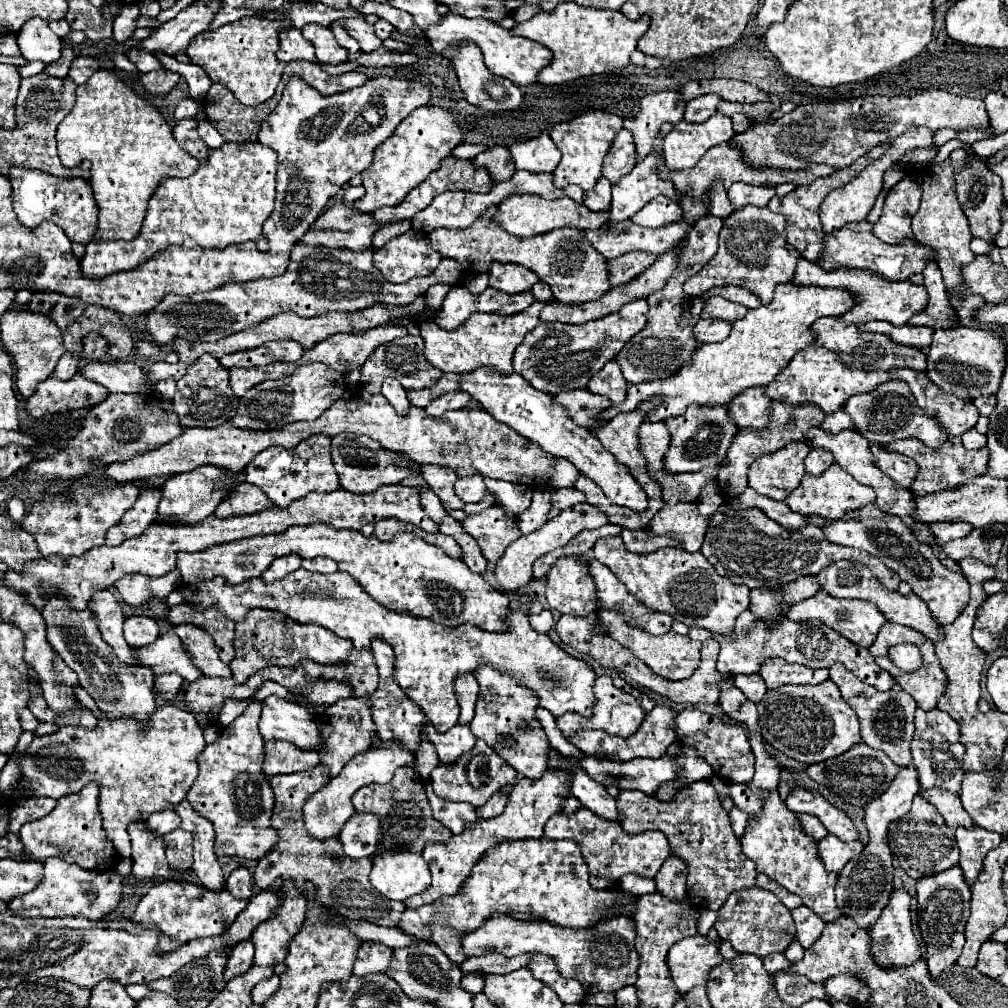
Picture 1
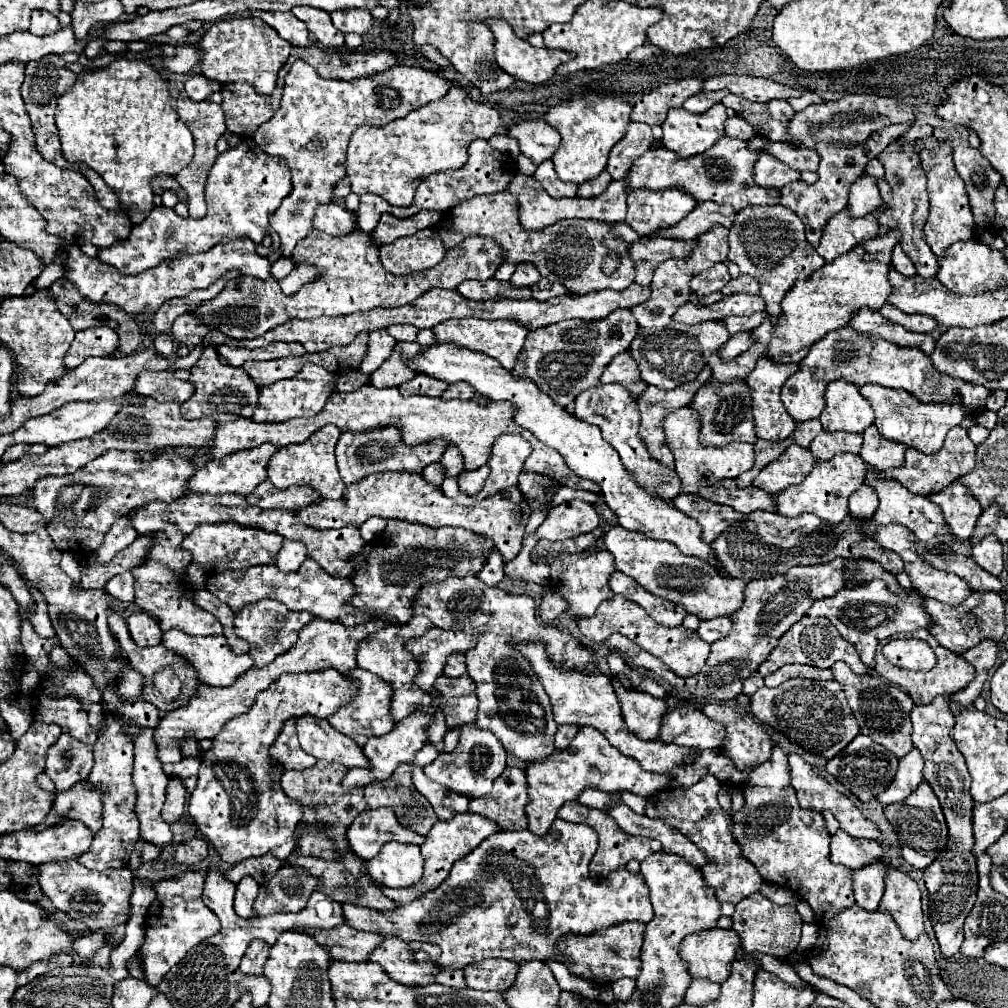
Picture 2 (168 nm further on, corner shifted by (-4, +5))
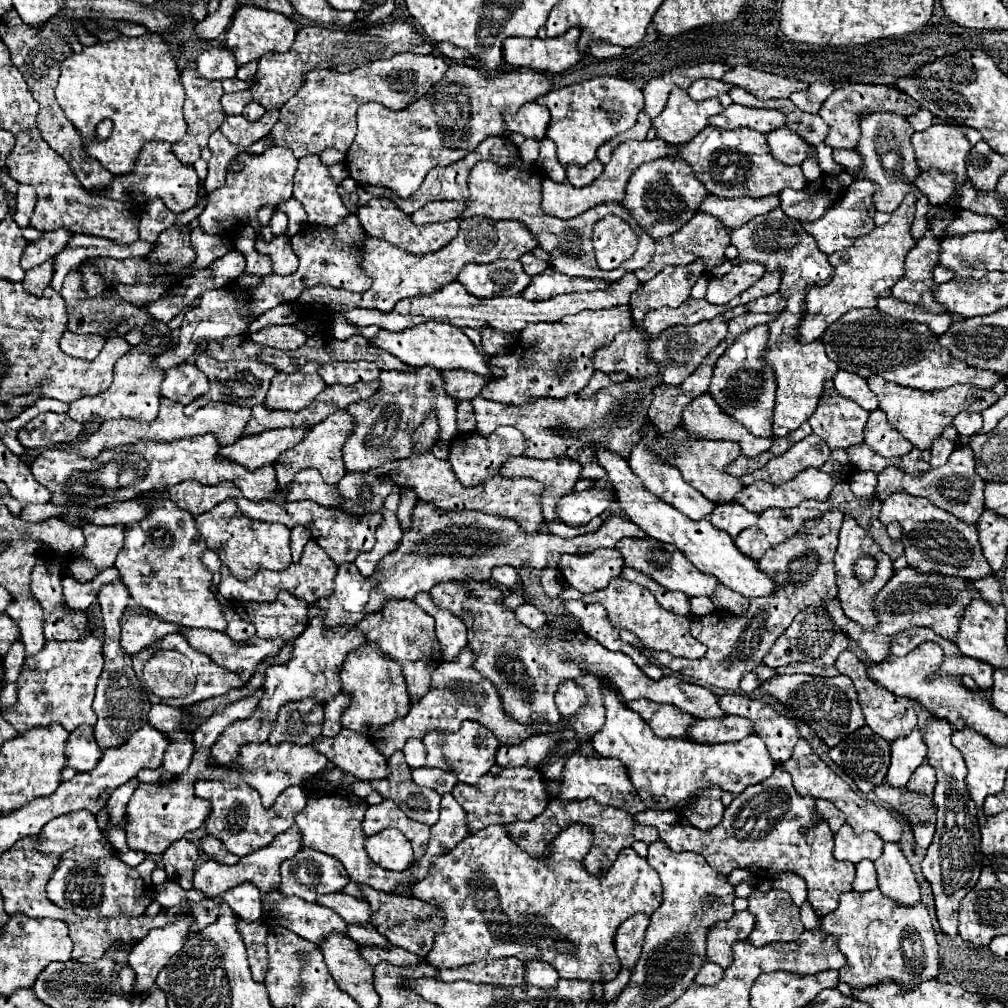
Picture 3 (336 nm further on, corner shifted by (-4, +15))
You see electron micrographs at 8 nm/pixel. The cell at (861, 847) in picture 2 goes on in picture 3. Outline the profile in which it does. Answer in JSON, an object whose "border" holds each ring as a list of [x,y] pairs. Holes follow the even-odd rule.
{"border":[[[843,824],[839,832],[835,834],[835,850],[833,856],[837,860],[847,860],[847,862],[861,862],[865,858],[875,860],[881,856],[883,850],[883,840],[875,832],[865,832],[865,834],[855,834],[853,828]]]}

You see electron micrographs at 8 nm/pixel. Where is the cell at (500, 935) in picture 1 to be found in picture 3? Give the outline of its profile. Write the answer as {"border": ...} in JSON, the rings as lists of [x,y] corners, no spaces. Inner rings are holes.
{"border":[[[635,914],[627,918],[615,932],[615,950],[617,958],[621,962],[621,968],[633,970],[635,962],[639,960],[641,946],[643,946],[643,934],[647,930],[649,916],[647,914]]]}

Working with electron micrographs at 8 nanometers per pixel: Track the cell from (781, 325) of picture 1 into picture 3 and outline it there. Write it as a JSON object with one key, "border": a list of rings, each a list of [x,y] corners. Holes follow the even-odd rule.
{"border":[[[907,194],[899,208],[891,212],[891,220],[883,226],[873,228],[873,232],[855,240],[855,244],[847,250],[831,254],[831,264],[835,274],[829,284],[813,286],[805,296],[805,314],[797,328],[797,340],[807,344],[817,340],[829,324],[839,320],[845,312],[853,308],[875,308],[875,300],[879,296],[889,296],[895,280],[903,276],[903,262],[907,252],[913,248],[911,238],[911,222],[915,214],[915,196]]]}

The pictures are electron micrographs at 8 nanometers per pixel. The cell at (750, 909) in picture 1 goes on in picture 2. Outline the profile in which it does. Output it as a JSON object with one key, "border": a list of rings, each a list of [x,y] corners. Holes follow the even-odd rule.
{"border":[[[759,892],[741,900],[735,906],[735,914],[733,914],[733,930],[741,938],[741,948],[749,954],[759,952],[759,954],[771,954],[775,958],[785,958],[793,954],[801,938],[801,926],[803,926],[803,920],[797,914],[793,904],[777,906]]]}

